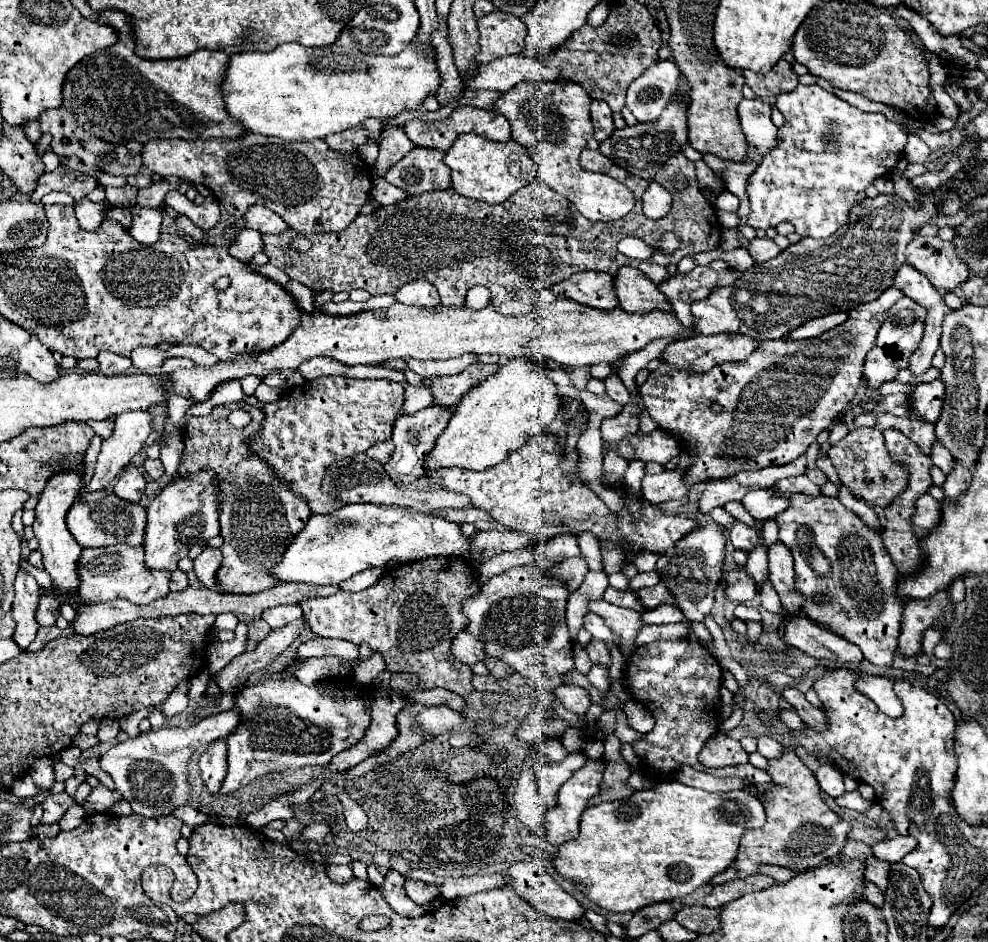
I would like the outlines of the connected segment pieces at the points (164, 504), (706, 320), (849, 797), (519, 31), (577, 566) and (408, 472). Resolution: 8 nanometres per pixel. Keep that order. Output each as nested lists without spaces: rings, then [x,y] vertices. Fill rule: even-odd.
[[[204,468],[196,474],[180,476],[170,482],[146,508],[146,564],[152,570],[176,570],[178,560],[182,560],[188,550],[196,544],[204,546],[210,538],[220,534],[218,522],[218,508],[220,508],[220,488],[216,486],[216,472]]]
[[[934,194],[918,196],[920,210],[912,210],[906,202],[902,202],[898,196],[878,196],[874,200],[866,198],[862,206],[856,206],[852,210],[850,222],[834,232],[834,236],[826,240],[814,240],[814,238],[802,238],[798,244],[788,246],[780,256],[756,264],[752,270],[742,272],[738,282],[730,288],[716,288],[706,300],[692,302],[692,314],[696,316],[694,332],[700,334],[720,334],[720,332],[736,332],[744,334],[756,340],[766,338],[782,338],[784,332],[790,332],[798,328],[800,324],[834,314],[834,312],[850,312],[858,304],[876,300],[886,288],[892,286],[896,270],[906,262],[906,246],[916,236],[918,228],[924,226],[934,214]]]
[[[854,790],[854,792],[844,792],[842,796],[838,796],[838,798],[836,798],[836,804],[838,804],[838,806],[844,806],[844,808],[850,808],[850,810],[856,810],[856,812],[866,812],[866,810],[870,810],[876,802],[874,802],[874,800],[864,800],[864,798],[860,796],[860,792]]]
[[[492,12],[478,20],[480,30],[480,54],[476,58],[478,64],[488,64],[504,54],[518,54],[520,46],[524,46],[526,28],[518,16]]]
[[[584,556],[566,558],[560,564],[552,566],[552,572],[556,572],[560,578],[564,578],[564,580],[568,580],[568,584],[572,584],[570,586],[570,594],[572,594],[572,592],[576,592],[576,586],[582,584],[582,578],[588,572],[588,564],[586,564]]]
[[[428,406],[416,414],[410,414],[410,416],[402,416],[394,422],[394,436],[392,436],[392,442],[394,442],[394,454],[390,458],[390,462],[384,466],[384,470],[388,472],[388,476],[394,480],[394,482],[404,482],[404,484],[410,484],[414,480],[418,480],[420,476],[424,476],[424,470],[422,470],[422,462],[426,458],[426,454],[432,450],[436,438],[442,434],[442,430],[446,428],[448,424],[448,418],[452,416],[452,408],[444,408],[444,406]]]

